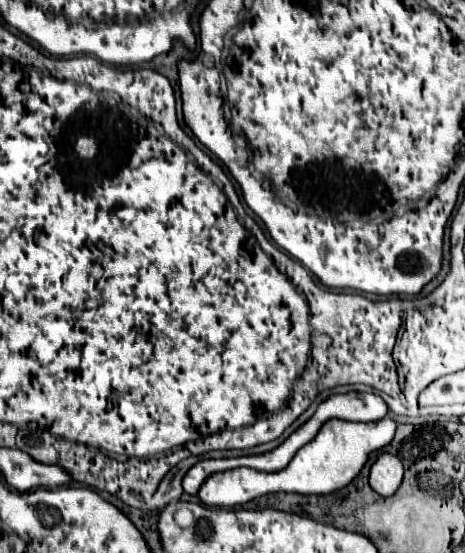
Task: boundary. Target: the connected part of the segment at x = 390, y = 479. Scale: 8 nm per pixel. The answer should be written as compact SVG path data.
M389 452L377 456L369 472L371 488L381 496L393 496L403 480L403 464Z

